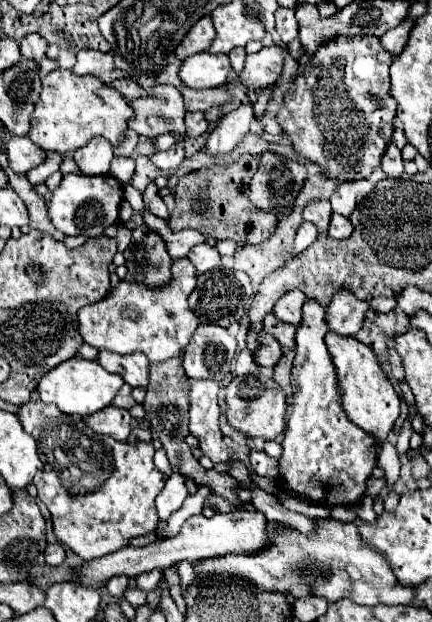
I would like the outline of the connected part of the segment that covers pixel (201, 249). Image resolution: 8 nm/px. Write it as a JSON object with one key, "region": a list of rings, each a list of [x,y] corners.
{"region":[[[202,242],[202,244],[196,244],[190,252],[188,252],[188,258],[192,260],[192,264],[198,268],[198,274],[204,274],[212,268],[218,268],[220,266],[220,254],[214,246]]]}

